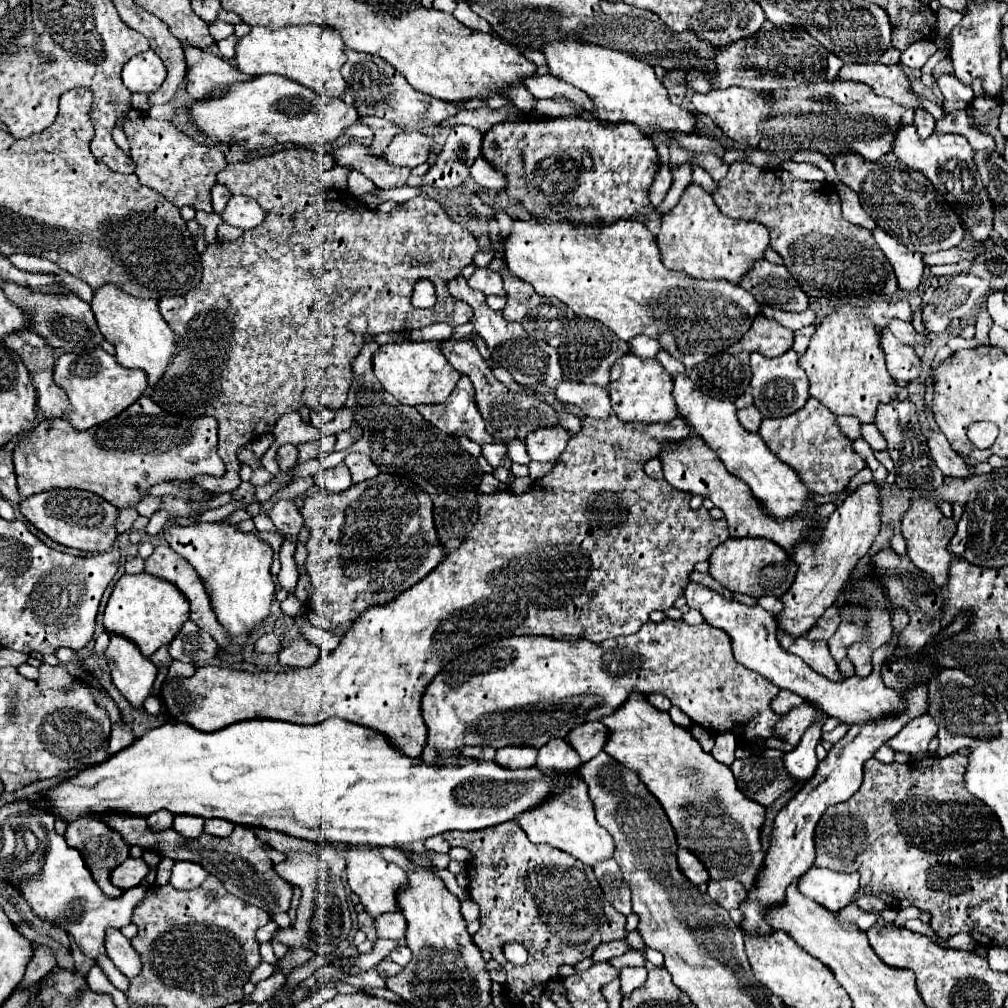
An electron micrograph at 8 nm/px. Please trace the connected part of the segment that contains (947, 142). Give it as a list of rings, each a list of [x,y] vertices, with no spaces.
[[[915,126],[899,128],[893,142],[893,152],[901,162],[905,162],[909,168],[919,170],[943,198],[955,206],[955,214],[961,220],[965,234],[971,236],[975,242],[983,242],[993,234],[993,206],[991,198],[987,194],[987,188],[983,182],[979,182],[979,176],[975,174],[975,162],[973,154],[975,150],[967,142],[965,136],[959,134],[931,134],[927,140],[921,140],[917,136]]]

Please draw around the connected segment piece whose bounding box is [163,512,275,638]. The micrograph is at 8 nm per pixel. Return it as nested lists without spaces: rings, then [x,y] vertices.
[[[199,512],[189,516],[189,526],[165,528],[167,544],[185,558],[209,586],[209,600],[219,624],[231,636],[253,638],[263,618],[269,616],[271,602],[275,598],[275,584],[269,574],[273,550],[257,534],[243,532],[235,524],[221,522],[199,522]]]

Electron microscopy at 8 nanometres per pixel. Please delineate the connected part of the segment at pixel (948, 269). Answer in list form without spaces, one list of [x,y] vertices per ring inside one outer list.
[[[964,260],[961,263],[948,264],[948,265],[933,265],[930,266],[930,270],[934,276],[957,276],[962,272],[970,271],[973,267],[973,263],[969,260]]]

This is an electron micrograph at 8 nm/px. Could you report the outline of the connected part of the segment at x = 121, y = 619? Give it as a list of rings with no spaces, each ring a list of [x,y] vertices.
[[[147,572],[137,576],[123,574],[115,584],[103,614],[103,624],[107,632],[115,632],[133,640],[147,658],[161,646],[171,644],[173,636],[179,634],[181,624],[187,620],[189,620],[189,602],[179,592],[179,588]]]

